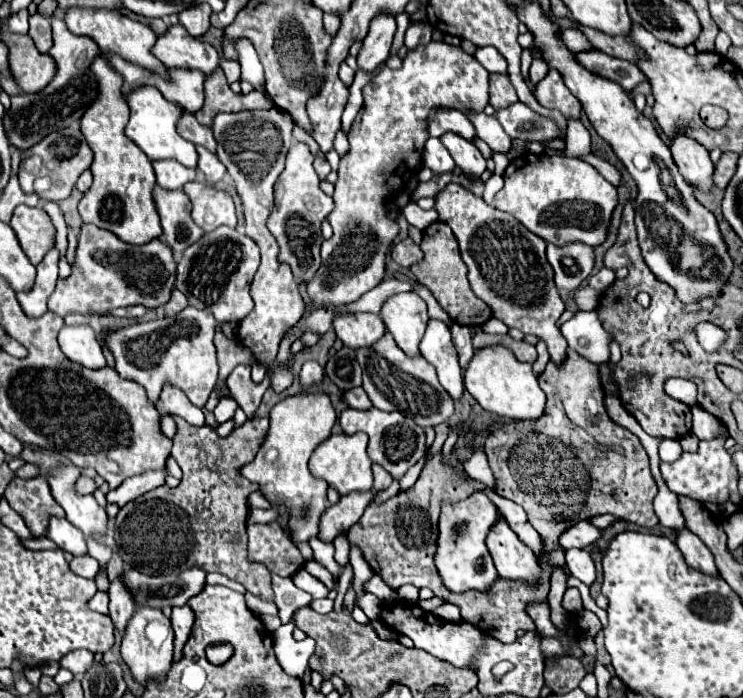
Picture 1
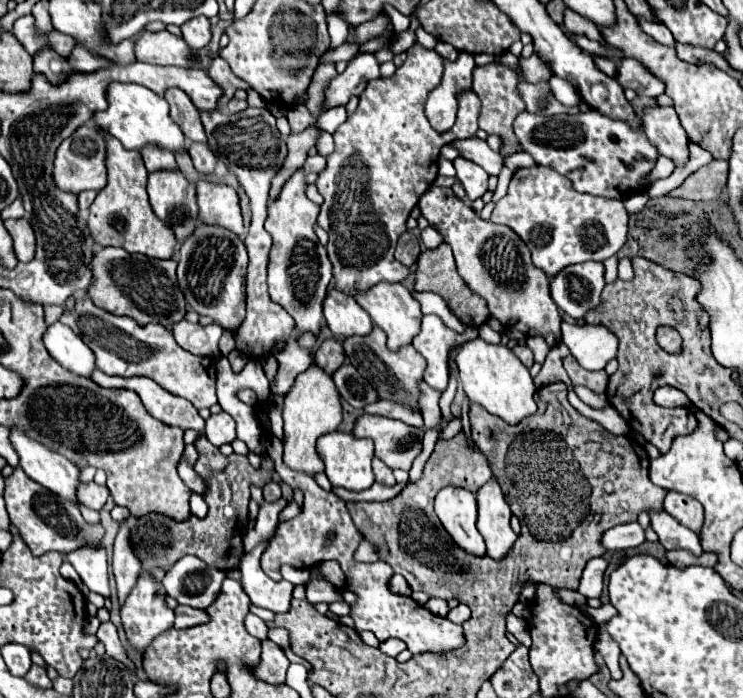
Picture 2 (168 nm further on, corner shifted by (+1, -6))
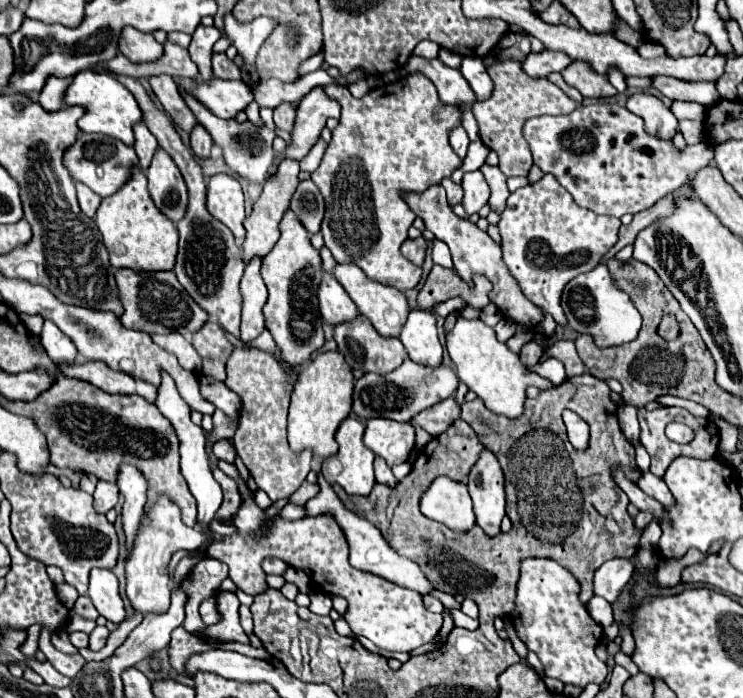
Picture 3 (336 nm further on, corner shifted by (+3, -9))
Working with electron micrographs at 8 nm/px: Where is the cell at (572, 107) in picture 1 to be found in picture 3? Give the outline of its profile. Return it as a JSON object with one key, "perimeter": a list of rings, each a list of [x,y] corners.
{"perimeter":[[[572,62],[568,68],[562,70],[564,80],[578,88],[586,98],[610,98],[616,94],[616,88],[608,82],[606,74],[596,74],[588,62]]]}

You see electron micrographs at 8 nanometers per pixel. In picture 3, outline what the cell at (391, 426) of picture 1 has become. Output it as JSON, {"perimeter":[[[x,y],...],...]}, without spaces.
{"perimeter":[[[370,418],[366,422],[364,444],[382,456],[388,466],[404,462],[414,448],[412,424],[400,424],[386,418]]]}

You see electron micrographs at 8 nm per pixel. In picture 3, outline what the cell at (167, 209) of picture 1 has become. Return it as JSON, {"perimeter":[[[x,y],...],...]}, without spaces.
{"perimeter":[[[162,148],[156,150],[148,168],[148,190],[156,208],[172,222],[184,216],[188,194],[178,192],[178,166]]]}

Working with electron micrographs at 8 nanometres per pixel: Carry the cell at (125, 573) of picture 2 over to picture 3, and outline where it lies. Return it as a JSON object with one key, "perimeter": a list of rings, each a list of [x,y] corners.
{"perimeter":[[[124,464],[118,470],[118,480],[116,480],[120,494],[124,494],[126,502],[122,508],[122,520],[124,520],[124,532],[126,532],[126,540],[128,540],[128,548],[134,542],[134,536],[138,532],[140,526],[140,516],[144,512],[144,504],[146,504],[146,478],[144,474],[132,466],[132,464]]]}

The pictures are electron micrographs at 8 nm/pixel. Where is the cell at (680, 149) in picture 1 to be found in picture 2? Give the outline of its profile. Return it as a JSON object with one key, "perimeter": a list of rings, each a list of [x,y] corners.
{"perimeter":[[[652,107],[642,117],[644,133],[658,147],[658,153],[672,159],[676,167],[684,167],[690,159],[690,141],[674,107]]]}

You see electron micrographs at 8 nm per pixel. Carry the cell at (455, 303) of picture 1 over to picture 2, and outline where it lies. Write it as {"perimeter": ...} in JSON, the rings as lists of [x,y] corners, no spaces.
{"perimeter":[[[442,243],[442,245],[438,245],[436,249],[426,249],[420,257],[418,257],[418,261],[416,261],[416,265],[418,265],[418,269],[416,269],[416,283],[414,283],[414,289],[416,291],[432,291],[432,293],[438,293],[446,303],[448,303],[448,307],[450,307],[450,311],[466,325],[466,327],[474,327],[474,329],[478,329],[478,327],[482,327],[486,321],[488,321],[488,309],[486,309],[486,303],[478,297],[478,295],[474,295],[468,287],[466,287],[466,283],[464,283],[464,279],[458,275],[458,271],[456,271],[456,265],[454,265],[454,257],[452,257],[452,251],[450,251],[450,245],[448,243]]]}

